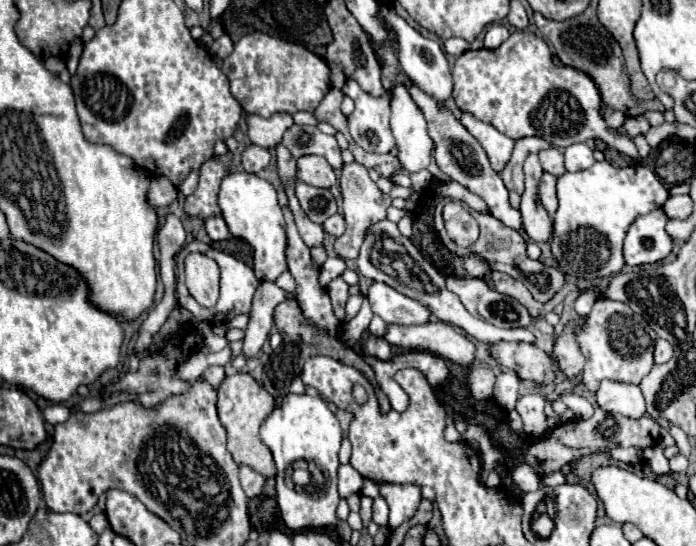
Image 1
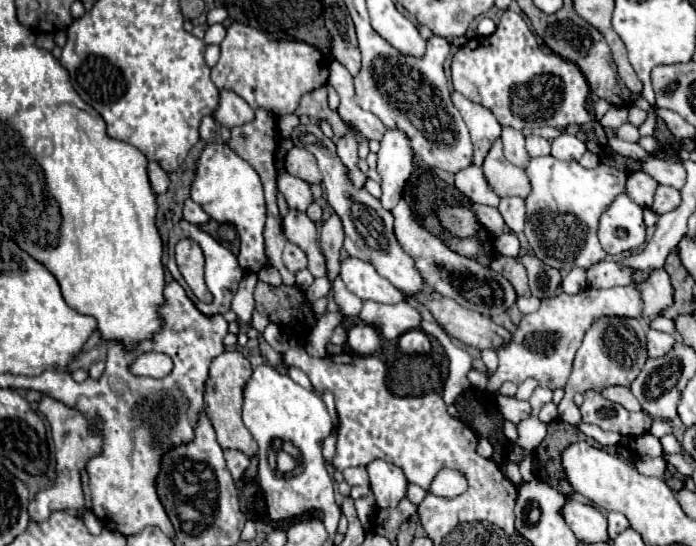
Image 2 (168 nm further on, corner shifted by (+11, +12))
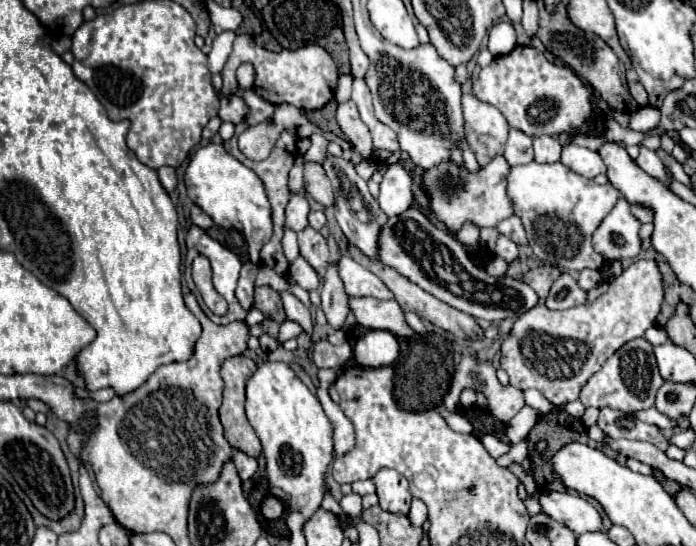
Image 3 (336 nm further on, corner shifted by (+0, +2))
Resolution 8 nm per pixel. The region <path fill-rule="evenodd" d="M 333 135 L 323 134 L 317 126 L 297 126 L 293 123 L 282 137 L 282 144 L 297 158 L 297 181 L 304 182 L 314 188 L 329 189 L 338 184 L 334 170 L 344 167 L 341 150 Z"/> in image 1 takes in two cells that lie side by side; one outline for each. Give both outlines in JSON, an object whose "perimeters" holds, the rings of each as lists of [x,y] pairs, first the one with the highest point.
{"perimeters":[[[[293,123],[282,137],[282,144],[290,150],[294,158],[301,156],[324,157],[333,170],[344,167],[341,150],[333,135],[323,134],[317,126],[297,126]]],[[[314,155],[297,158],[296,178],[314,188],[329,189],[338,184],[332,166],[324,157]]]]}

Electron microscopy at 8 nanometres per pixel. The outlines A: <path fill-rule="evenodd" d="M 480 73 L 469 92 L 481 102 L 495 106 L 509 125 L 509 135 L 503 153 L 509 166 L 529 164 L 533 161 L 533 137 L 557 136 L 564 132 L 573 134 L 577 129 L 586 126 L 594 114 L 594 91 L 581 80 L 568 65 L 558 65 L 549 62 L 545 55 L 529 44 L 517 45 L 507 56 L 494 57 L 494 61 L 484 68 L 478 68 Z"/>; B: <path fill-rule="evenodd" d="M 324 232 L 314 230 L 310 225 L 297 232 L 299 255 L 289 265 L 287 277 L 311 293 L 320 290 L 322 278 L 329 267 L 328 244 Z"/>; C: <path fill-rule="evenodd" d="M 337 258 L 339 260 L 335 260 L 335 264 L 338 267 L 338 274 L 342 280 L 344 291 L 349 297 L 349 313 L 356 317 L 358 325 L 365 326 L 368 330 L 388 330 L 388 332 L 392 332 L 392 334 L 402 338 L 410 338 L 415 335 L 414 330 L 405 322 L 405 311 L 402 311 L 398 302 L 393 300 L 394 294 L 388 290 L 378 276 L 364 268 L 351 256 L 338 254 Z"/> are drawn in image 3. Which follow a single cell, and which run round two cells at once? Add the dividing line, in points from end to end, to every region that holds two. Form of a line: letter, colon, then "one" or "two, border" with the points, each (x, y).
A: two, border (509, 127), (520, 129), (532, 137)
B: two, border (299, 254), (310, 266), (321, 278)
C: two, border (348, 296), (368, 295), (384, 300), (392, 299)

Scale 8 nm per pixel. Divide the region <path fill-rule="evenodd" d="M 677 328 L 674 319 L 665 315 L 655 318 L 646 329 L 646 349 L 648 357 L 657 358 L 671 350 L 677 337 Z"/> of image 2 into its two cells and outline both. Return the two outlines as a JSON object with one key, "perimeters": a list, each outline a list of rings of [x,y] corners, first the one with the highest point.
{"perimeters":[[[[665,315],[655,318],[647,327],[654,328],[654,330],[660,330],[666,334],[677,335],[678,331],[674,319],[666,318]]],[[[647,327],[646,329],[646,349],[648,357],[657,358],[663,356],[671,350],[677,335],[666,334],[660,330]]]]}

